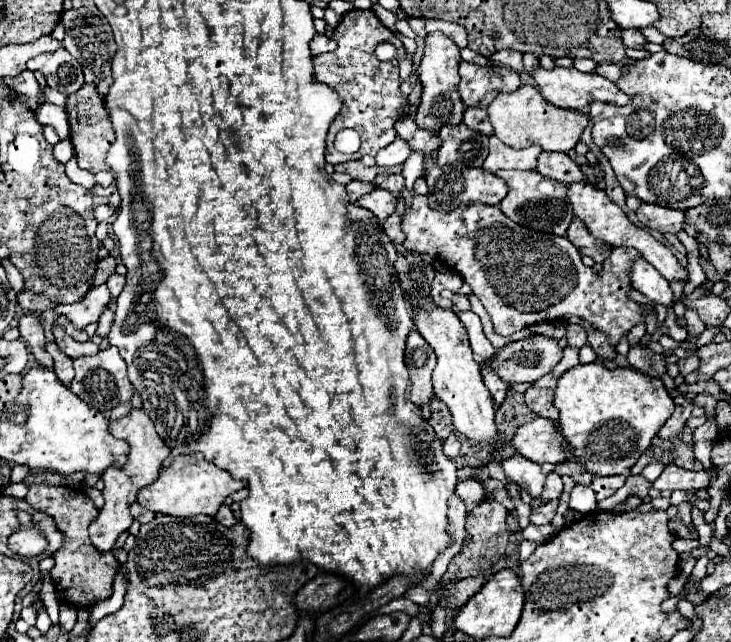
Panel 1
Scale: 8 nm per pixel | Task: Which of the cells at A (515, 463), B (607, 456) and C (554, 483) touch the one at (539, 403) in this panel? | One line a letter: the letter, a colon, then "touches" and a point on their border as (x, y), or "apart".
A: apart
B: touches (556, 410)
C: apart

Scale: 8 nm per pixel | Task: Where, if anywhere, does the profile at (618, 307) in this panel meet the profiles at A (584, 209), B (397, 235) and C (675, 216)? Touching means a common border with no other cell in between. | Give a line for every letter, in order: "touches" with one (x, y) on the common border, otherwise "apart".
A: touches (630, 247)
B: touches (402, 229)
C: apart

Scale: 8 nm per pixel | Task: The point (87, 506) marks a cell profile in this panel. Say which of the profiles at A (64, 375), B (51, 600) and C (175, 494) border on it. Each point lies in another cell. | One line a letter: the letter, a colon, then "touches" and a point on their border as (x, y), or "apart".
A: apart
B: touches (54, 588)
C: apart

